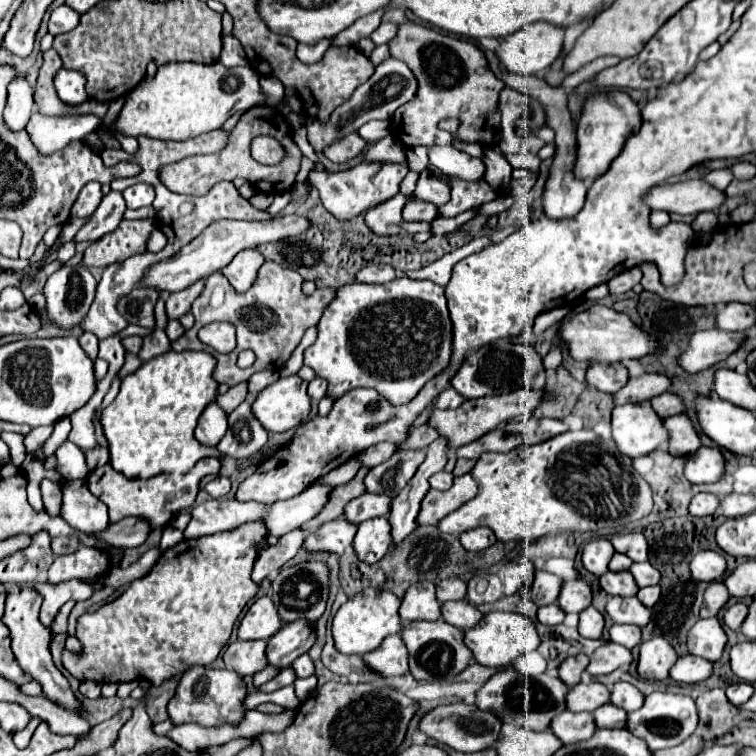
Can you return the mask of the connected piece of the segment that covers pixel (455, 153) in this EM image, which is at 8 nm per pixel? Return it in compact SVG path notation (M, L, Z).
M431 147L429 161L437 171L465 181L481 181L485 175L483 159L475 159L455 147Z

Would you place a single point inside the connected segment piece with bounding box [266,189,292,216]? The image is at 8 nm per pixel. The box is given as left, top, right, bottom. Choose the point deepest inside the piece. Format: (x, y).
(281, 200)

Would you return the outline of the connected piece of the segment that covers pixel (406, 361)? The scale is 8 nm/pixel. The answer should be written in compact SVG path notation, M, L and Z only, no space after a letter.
M407 277L393 279L385 285L351 283L337 289L337 299L325 309L317 329L319 337L315 345L305 351L305 365L329 381L327 395L331 399L339 399L355 387L371 387L389 403L405 405L417 397L427 381L449 365L453 351L453 323L449 319L443 287L431 281L413 281Z

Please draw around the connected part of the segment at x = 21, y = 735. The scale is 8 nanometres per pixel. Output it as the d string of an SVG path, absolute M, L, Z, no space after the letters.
M29 723L29 725L27 725L23 731L15 733L15 735L13 735L13 741L15 741L15 745L17 745L19 749L27 747L27 745L29 745L29 741L31 741L31 737L33 737L33 731L35 731L35 725L33 725L33 723Z

